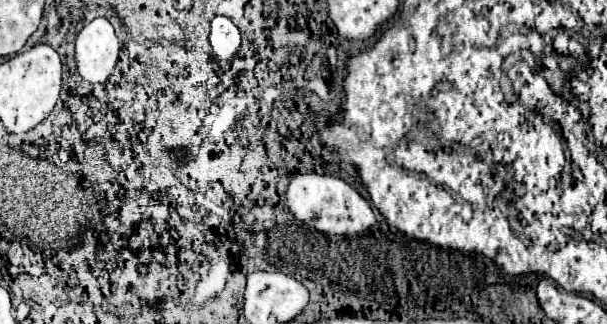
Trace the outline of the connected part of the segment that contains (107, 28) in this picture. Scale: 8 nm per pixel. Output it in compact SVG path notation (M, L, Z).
M95 18L81 28L75 40L77 72L91 84L103 84L119 60L117 36L105 18Z

